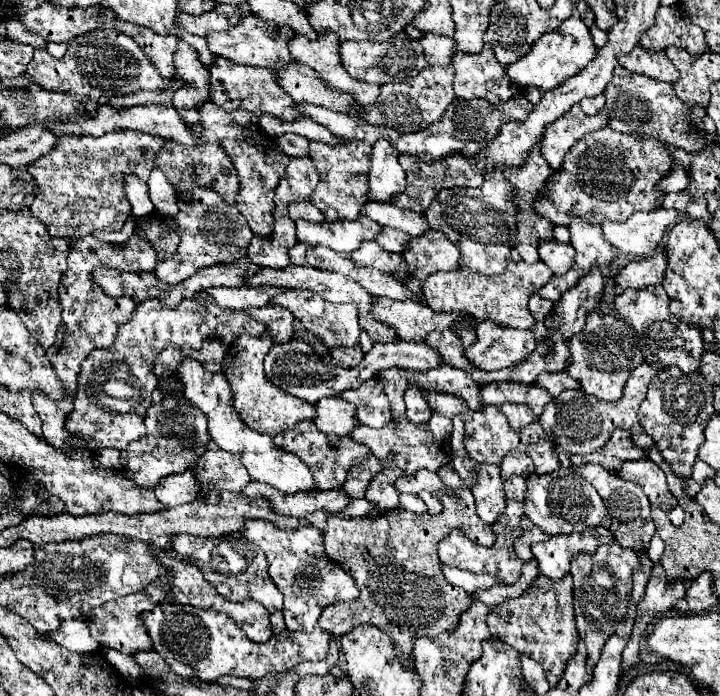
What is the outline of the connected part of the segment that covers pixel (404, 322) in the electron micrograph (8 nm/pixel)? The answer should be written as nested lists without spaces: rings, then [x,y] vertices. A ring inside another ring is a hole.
[[[378,297],[378,303],[374,303],[374,315],[376,319],[380,319],[382,323],[388,323],[390,327],[394,327],[394,331],[400,335],[402,341],[414,341],[414,343],[422,343],[426,341],[428,333],[436,331],[436,329],[452,329],[464,347],[470,347],[472,343],[476,343],[476,331],[470,325],[470,317],[464,311],[432,311],[428,305],[416,303],[412,299],[406,301],[392,301],[388,297]]]

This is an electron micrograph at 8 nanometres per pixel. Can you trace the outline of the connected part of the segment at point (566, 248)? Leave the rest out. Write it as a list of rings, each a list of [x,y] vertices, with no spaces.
[[[558,241],[540,243],[538,253],[540,253],[540,259],[554,271],[554,275],[564,275],[564,271],[572,269],[574,255],[576,255],[572,245],[564,245]]]

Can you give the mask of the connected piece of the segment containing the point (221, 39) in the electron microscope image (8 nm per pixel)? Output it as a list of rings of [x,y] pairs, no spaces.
[[[244,3],[240,5],[242,9],[242,21],[240,25],[222,31],[222,33],[212,33],[208,35],[208,47],[212,47],[212,51],[216,51],[216,55],[226,57],[232,63],[240,63],[240,65],[252,65],[252,67],[268,67],[268,69],[282,69],[288,67],[294,57],[290,55],[288,49],[288,41],[296,35],[292,27],[288,25],[276,25],[272,21],[264,21],[260,19],[256,13],[250,11],[250,5]]]

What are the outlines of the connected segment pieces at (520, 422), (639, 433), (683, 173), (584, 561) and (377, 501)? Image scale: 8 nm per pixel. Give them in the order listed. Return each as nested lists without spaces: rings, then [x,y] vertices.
[[[504,403],[500,409],[508,417],[510,427],[518,429],[518,431],[536,419],[532,409],[528,405],[524,405],[524,403]]]
[[[642,363],[640,367],[636,367],[624,387],[622,399],[618,399],[616,403],[598,401],[594,395],[588,395],[584,391],[564,391],[558,397],[554,397],[552,403],[548,403],[548,407],[544,407],[544,413],[540,415],[540,423],[542,423],[544,431],[548,431],[548,435],[556,435],[556,447],[560,447],[560,451],[564,451],[564,453],[588,455],[592,451],[598,451],[610,439],[610,435],[616,427],[632,431],[634,445],[646,451],[654,443],[652,443],[652,437],[646,435],[644,429],[640,427],[636,413],[638,413],[640,403],[646,399],[646,389],[648,389],[650,381],[656,377],[656,373],[658,373],[656,365]]]
[[[676,165],[660,183],[658,183],[658,191],[662,193],[676,193],[676,191],[684,191],[690,183],[690,175],[688,169],[682,165]]]
[[[618,543],[598,547],[596,555],[578,555],[572,559],[570,575],[574,579],[574,609],[576,609],[576,629],[580,639],[586,643],[588,659],[586,669],[592,671],[600,659],[600,651],[610,635],[614,635],[616,625],[624,619],[630,593],[632,593],[632,573],[638,571],[640,559],[638,553],[620,549]]]
[[[384,461],[384,471],[380,471],[380,475],[376,475],[376,479],[372,479],[368,491],[366,491],[366,499],[374,505],[378,505],[380,511],[390,511],[398,507],[398,491],[394,487],[394,481],[402,477],[402,471],[398,467],[394,467],[392,463]]]

